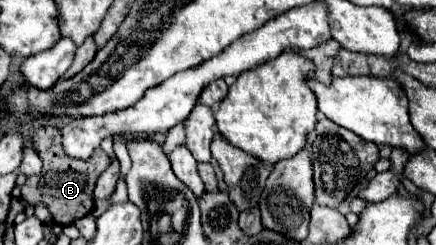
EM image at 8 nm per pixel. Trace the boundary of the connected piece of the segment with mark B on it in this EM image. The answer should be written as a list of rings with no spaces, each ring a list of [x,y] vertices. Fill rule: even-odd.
[[[46,124],[34,132],[32,144],[34,144],[34,150],[38,152],[38,156],[42,158],[44,166],[42,166],[40,174],[28,176],[26,184],[22,186],[22,196],[32,206],[36,206],[36,204],[48,206],[52,220],[56,220],[56,224],[60,224],[60,226],[66,226],[92,212],[92,208],[94,208],[92,190],[94,190],[98,176],[110,166],[110,158],[100,148],[96,148],[88,160],[70,158],[70,156],[66,156],[60,140],[62,140],[62,132],[56,126]]]

